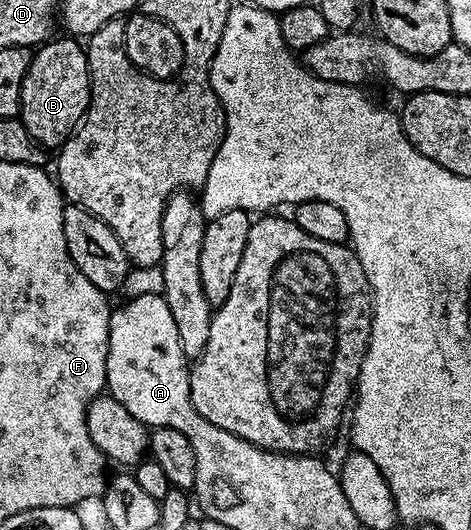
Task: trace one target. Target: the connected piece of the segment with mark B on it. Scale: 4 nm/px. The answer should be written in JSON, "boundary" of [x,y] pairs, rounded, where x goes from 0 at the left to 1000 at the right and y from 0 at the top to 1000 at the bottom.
{"boundary":[[[113,72],[68,100],[64,132],[47,147],[40,226],[96,283],[125,281],[170,240],[195,185],[195,147],[187,142],[187,100],[161,72]]]}

